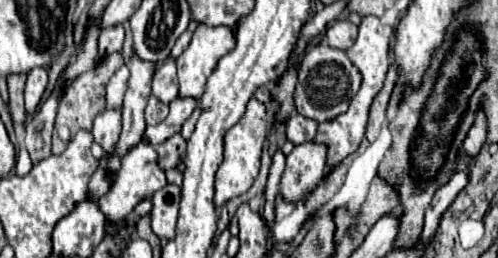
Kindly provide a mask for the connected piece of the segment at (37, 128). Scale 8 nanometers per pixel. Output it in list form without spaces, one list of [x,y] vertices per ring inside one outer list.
[[[66,69],[60,73],[52,95],[40,105],[40,109],[32,117],[32,121],[26,123],[24,145],[32,157],[32,163],[38,163],[38,161],[46,159],[46,155],[50,155],[50,137],[52,137],[52,127],[54,127],[54,119],[56,119],[56,109],[58,109],[64,89],[74,81],[74,79],[66,79],[64,73],[66,73]]]

